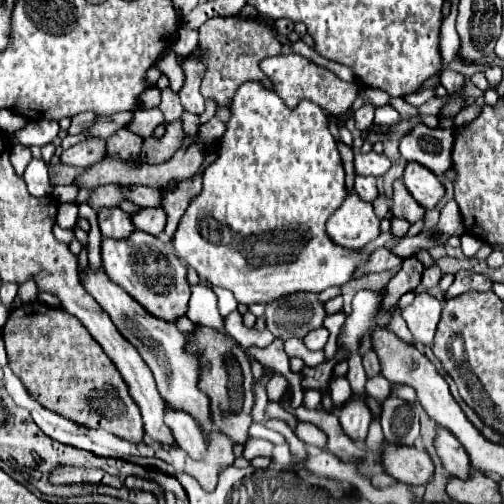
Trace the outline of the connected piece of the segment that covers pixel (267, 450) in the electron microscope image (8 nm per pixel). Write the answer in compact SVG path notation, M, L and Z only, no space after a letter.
M248 439L246 447L244 447L244 457L248 461L252 461L254 457L268 457L268 459L272 459L272 449L274 449L274 445L270 441Z

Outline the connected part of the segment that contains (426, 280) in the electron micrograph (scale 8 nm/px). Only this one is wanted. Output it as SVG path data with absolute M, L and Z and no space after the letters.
M434 265L434 267L430 267L430 269L424 271L424 275L422 275L422 285L424 285L426 289L432 289L432 287L438 285L440 277L442 277L442 273L440 273L438 265Z

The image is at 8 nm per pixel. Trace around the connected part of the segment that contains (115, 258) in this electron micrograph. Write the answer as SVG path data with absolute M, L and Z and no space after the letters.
M134 231L130 241L102 239L102 267L114 283L122 285L122 289L154 317L174 323L178 317L186 315L190 299L186 265L176 257L172 245L162 243L158 237L148 237L148 233Z

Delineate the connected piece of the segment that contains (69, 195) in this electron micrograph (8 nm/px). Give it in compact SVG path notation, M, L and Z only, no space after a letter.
M60 185L60 187L56 187L54 191L52 191L52 195L58 199L58 201L68 201L68 203L72 203L74 201L74 197L78 195L78 187L76 185Z

